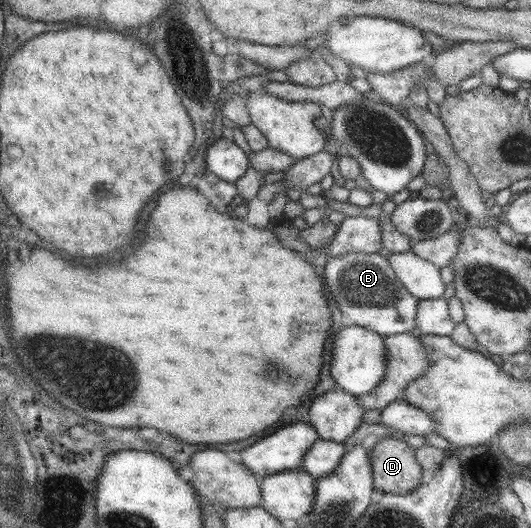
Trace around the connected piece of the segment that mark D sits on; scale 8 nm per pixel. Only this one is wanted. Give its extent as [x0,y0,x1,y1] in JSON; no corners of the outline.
[368,436,421,494]

